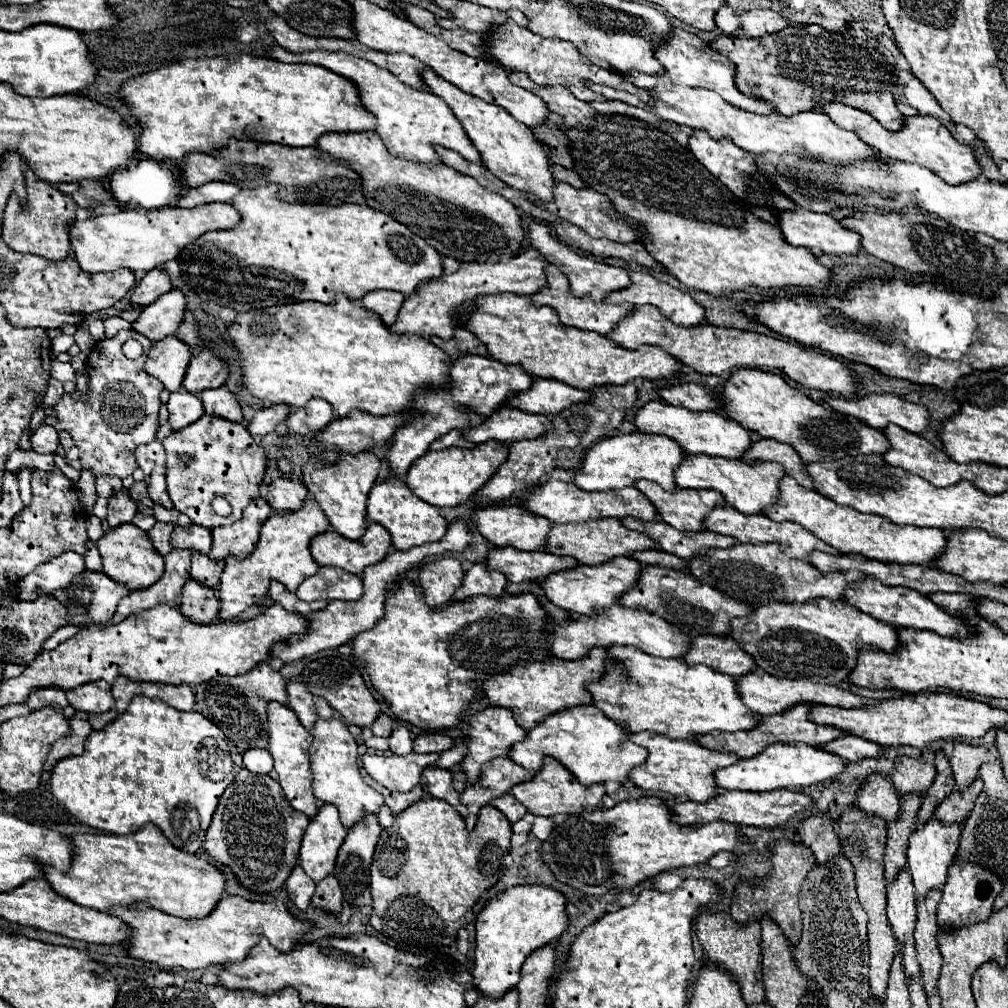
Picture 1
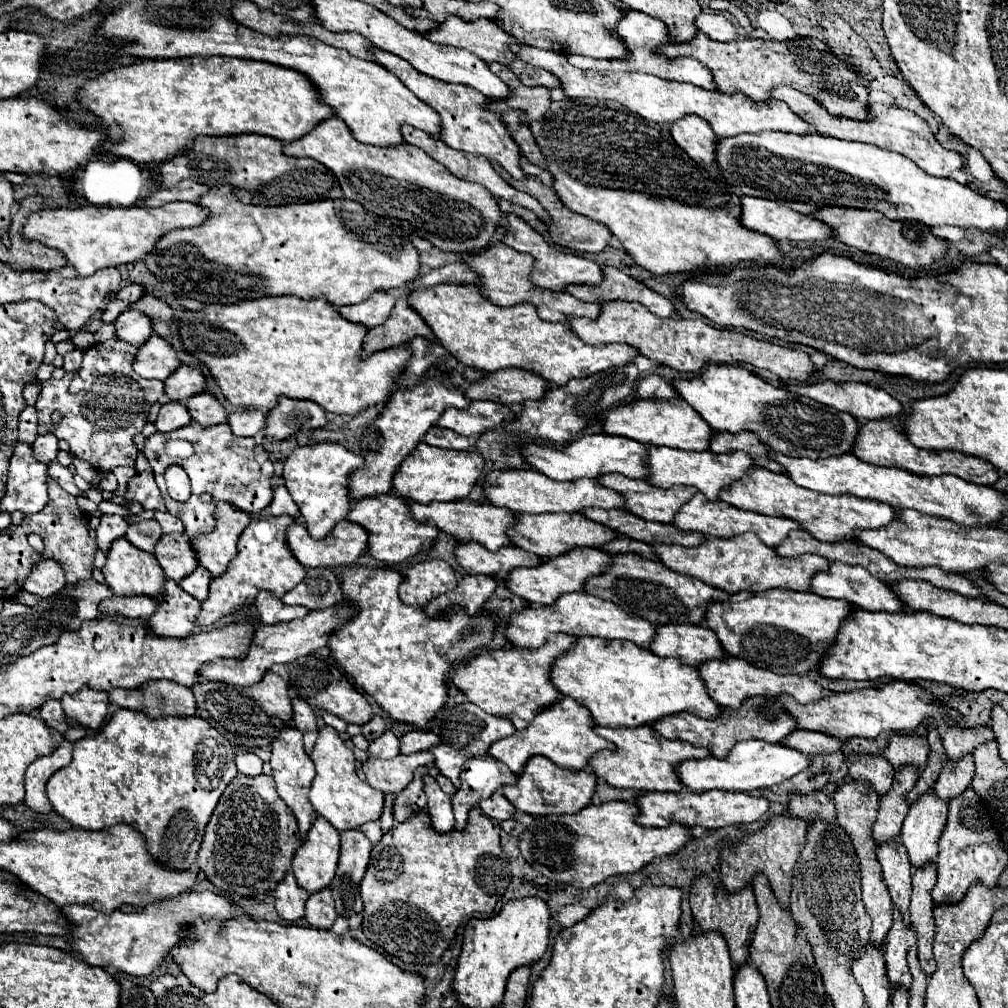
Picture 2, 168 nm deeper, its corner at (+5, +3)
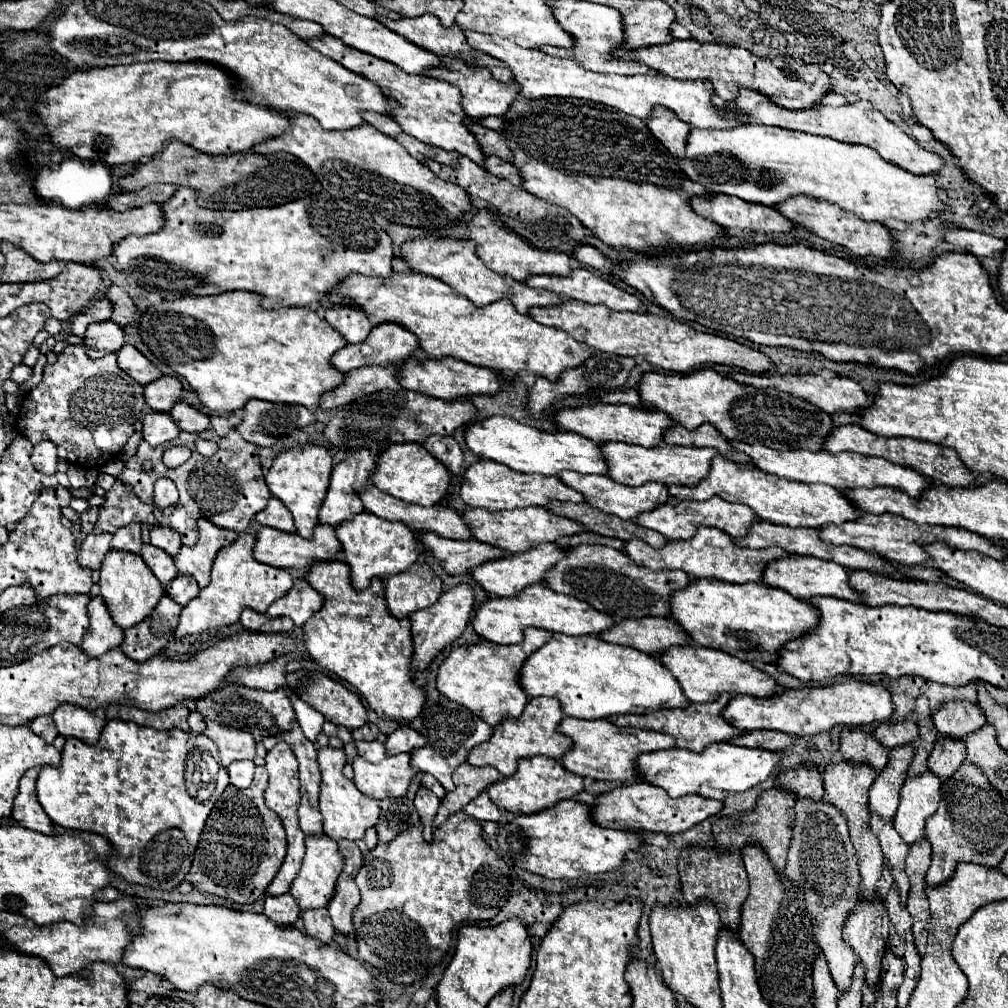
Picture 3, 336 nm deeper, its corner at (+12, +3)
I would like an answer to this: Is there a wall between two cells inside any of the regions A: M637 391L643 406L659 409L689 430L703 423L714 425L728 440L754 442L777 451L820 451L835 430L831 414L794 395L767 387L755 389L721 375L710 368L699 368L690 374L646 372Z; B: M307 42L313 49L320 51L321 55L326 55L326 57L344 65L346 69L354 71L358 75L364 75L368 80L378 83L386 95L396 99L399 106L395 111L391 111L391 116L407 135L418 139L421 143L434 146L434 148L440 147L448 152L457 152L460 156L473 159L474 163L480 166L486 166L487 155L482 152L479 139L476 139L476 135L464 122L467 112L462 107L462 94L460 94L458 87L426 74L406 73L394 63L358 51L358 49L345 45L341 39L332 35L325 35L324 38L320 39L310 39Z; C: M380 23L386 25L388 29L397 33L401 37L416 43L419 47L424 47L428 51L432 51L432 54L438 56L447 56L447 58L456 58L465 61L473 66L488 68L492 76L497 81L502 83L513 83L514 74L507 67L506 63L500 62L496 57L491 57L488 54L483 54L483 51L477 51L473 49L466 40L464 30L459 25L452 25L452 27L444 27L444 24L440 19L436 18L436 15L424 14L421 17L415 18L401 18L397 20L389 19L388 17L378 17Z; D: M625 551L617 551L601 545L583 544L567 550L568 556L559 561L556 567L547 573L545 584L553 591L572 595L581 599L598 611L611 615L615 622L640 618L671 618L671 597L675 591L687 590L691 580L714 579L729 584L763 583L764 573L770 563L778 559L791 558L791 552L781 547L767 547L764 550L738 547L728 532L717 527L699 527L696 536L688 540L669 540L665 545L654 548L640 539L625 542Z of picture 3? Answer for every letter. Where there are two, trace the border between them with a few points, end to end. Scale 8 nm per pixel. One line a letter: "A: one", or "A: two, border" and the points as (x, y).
A: one
B: one
C: one
D: two, border (625, 551), (637, 564), (647, 566), (653, 570), (681, 569), (692, 578)

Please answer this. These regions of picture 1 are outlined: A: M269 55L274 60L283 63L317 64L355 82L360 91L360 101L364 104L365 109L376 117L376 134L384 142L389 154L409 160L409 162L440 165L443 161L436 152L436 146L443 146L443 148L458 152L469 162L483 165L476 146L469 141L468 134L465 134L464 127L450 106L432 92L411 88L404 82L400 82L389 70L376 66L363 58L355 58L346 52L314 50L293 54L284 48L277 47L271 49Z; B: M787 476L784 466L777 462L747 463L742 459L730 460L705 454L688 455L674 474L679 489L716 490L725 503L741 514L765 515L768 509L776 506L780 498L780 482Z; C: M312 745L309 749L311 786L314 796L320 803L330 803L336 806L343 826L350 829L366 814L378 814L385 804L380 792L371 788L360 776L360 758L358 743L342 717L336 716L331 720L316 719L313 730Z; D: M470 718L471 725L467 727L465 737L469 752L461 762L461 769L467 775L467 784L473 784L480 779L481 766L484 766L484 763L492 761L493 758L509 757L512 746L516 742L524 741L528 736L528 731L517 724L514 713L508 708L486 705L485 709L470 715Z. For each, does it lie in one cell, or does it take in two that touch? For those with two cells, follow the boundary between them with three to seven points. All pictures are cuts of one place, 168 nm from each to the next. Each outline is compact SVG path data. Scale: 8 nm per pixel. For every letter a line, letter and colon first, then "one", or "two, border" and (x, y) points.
A: one
B: one
C: one
D: one

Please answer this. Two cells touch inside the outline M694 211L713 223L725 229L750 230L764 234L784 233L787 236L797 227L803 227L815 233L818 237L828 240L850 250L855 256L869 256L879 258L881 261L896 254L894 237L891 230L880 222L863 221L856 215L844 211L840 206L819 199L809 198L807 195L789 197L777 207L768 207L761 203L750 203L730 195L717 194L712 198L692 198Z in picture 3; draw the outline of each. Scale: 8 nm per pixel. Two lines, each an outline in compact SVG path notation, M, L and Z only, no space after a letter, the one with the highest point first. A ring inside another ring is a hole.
M730 195L712 198L692 198L694 211L725 229L750 230L764 234L784 233L787 236L797 226L782 215L777 207L750 203Z
M807 195L789 197L780 203L777 208L782 215L788 217L797 227L803 227L815 233L818 237L828 240L850 250L855 256L869 256L879 258L881 261L896 254L894 237L891 230L880 222L863 221L856 215L844 211L840 206L819 199L809 198Z

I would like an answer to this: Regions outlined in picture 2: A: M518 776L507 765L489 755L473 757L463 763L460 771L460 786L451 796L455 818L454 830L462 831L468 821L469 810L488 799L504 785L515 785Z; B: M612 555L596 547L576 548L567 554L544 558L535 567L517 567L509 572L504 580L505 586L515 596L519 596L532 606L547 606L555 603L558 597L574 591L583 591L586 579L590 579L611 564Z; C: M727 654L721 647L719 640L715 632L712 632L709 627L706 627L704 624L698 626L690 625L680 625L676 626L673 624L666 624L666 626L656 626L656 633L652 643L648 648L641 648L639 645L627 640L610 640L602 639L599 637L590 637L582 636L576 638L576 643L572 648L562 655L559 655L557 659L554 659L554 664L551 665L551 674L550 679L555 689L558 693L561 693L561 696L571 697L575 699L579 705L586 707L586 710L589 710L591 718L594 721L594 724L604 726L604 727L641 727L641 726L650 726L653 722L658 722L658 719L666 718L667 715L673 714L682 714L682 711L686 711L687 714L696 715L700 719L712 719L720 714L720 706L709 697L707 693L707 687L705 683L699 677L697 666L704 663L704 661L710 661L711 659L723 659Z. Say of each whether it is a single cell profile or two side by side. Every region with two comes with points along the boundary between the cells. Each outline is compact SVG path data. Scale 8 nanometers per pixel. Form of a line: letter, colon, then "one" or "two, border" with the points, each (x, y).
A: one
B: one
C: two, border (648, 647), (659, 656), (672, 656), (682, 663), (696, 668)

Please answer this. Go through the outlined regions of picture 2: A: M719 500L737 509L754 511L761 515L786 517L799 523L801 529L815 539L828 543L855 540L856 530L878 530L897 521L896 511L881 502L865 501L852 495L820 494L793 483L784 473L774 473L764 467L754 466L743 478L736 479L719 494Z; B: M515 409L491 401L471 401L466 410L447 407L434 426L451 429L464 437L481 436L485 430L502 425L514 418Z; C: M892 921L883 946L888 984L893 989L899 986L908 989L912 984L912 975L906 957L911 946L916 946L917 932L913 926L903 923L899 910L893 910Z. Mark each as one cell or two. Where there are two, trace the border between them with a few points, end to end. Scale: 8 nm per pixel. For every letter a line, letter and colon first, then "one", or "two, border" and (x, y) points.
A: one
B: one
C: one

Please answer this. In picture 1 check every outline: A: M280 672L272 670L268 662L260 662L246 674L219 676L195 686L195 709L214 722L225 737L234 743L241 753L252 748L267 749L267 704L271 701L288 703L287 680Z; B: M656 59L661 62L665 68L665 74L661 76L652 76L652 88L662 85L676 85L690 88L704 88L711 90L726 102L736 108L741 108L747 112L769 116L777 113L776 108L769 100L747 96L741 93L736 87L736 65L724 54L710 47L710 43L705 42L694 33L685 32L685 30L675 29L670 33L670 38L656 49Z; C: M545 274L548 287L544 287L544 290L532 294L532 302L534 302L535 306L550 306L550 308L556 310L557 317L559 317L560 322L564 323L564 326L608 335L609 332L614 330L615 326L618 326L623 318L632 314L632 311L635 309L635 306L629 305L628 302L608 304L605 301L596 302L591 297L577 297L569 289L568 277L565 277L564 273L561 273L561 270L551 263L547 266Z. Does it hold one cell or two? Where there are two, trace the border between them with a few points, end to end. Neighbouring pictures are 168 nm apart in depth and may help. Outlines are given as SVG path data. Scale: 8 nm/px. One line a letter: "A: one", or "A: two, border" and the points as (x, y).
A: one
B: one
C: one

